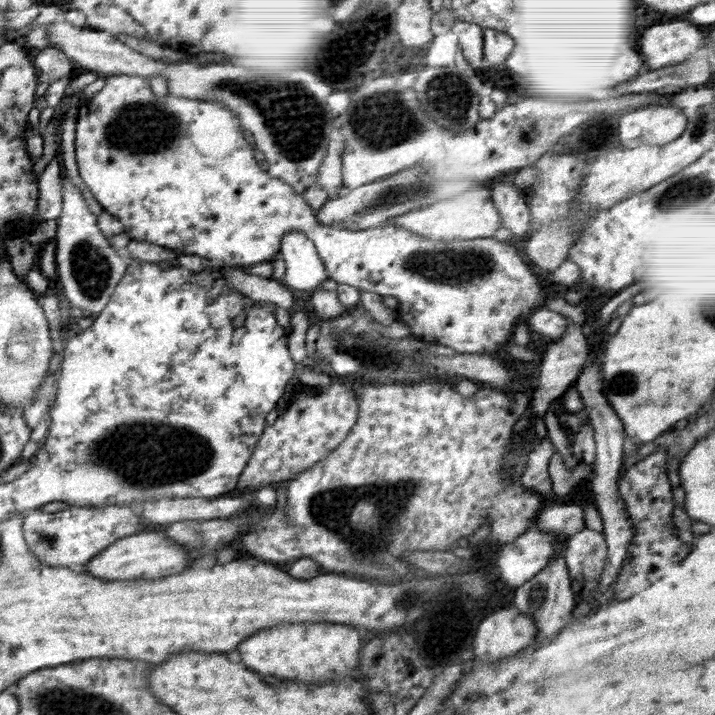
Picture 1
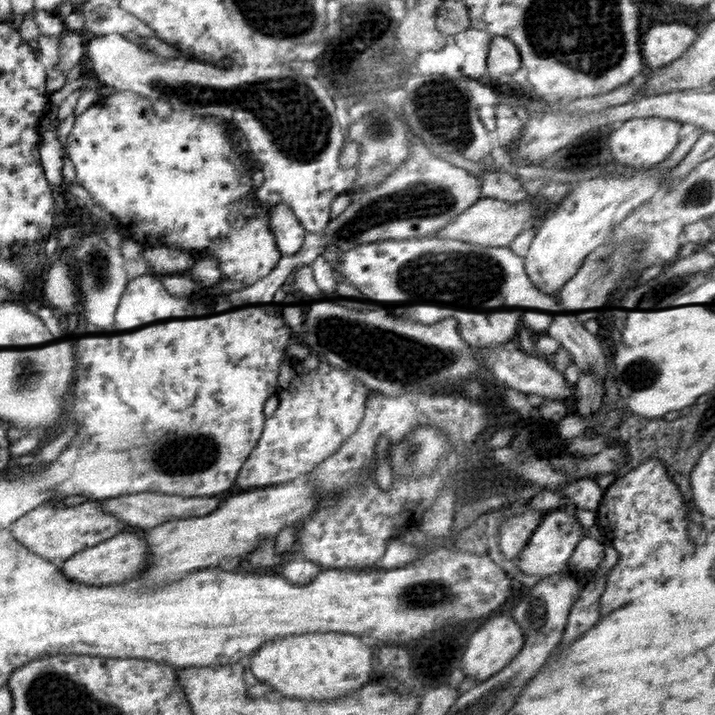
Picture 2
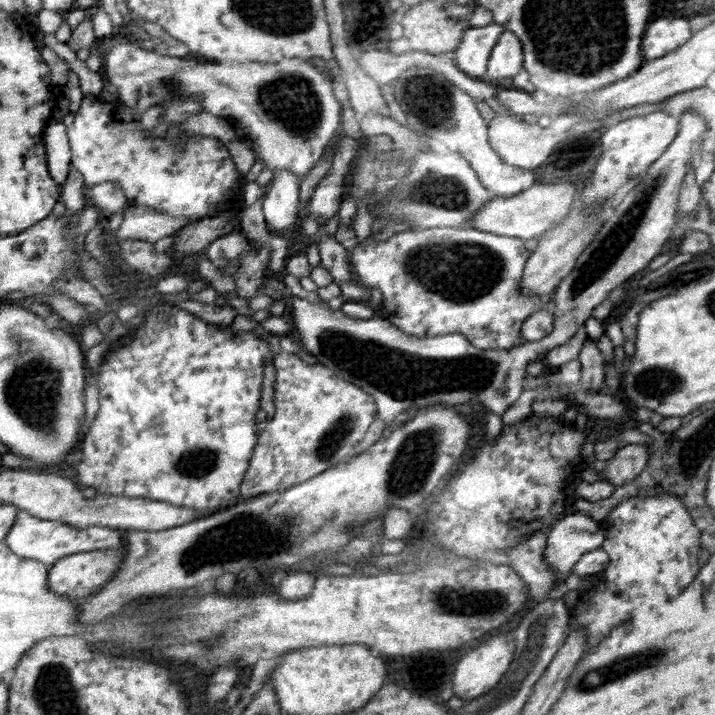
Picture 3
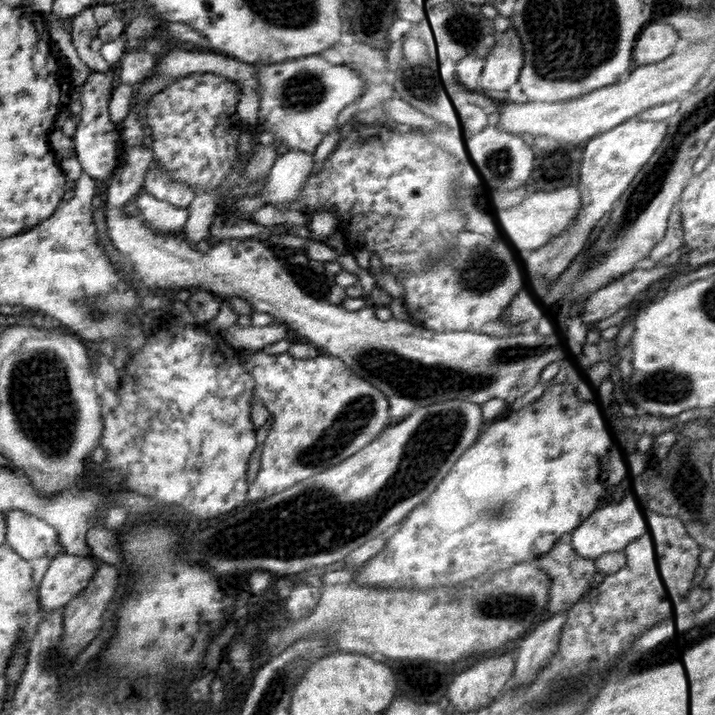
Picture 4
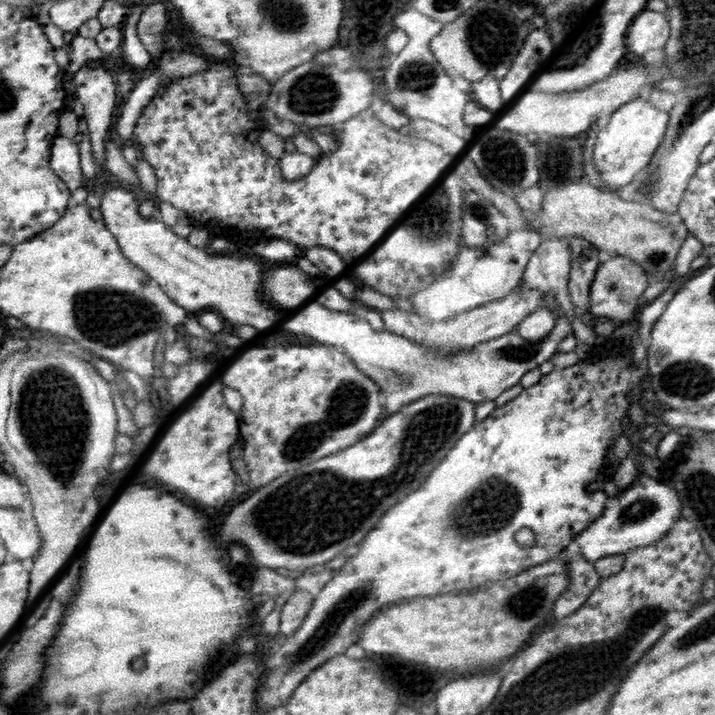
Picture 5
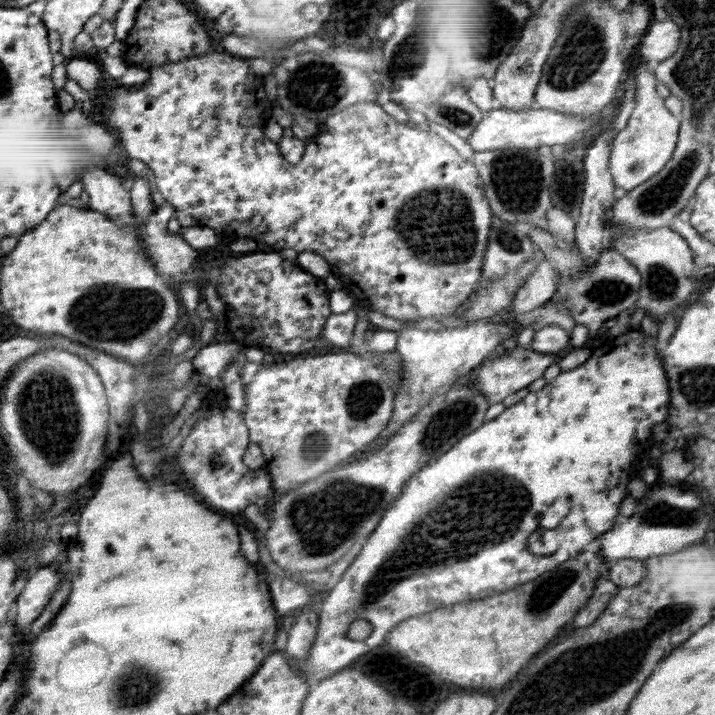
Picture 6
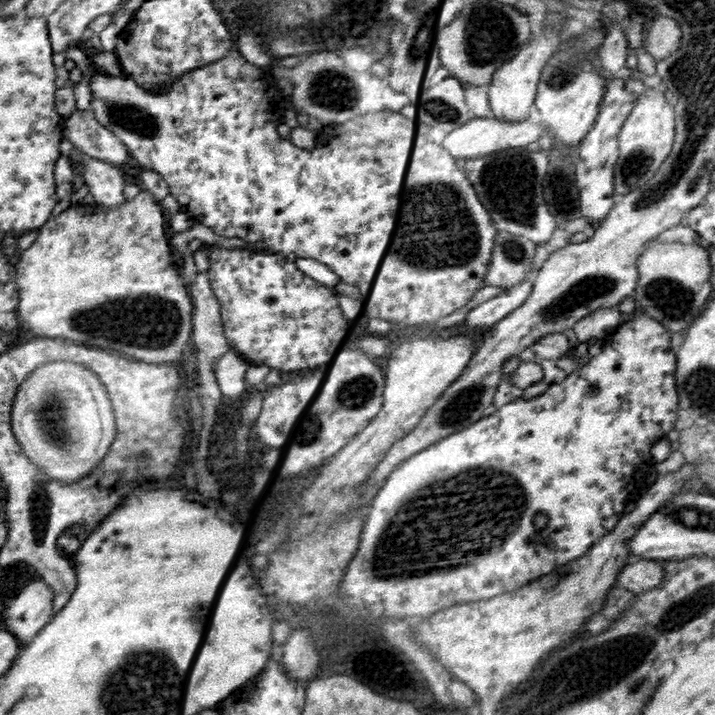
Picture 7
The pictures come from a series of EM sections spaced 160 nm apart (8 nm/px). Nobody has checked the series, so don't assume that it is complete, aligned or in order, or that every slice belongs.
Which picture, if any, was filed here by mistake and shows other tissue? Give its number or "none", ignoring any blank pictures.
none

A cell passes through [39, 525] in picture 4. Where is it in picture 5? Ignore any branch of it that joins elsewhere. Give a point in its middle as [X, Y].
[19, 528]

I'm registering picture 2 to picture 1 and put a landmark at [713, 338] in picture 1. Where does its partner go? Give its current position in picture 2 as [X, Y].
[712, 330]

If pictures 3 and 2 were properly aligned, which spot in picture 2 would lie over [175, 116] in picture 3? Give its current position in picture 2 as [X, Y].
[175, 121]

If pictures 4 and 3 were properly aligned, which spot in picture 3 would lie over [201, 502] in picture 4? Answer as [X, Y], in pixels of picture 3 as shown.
[198, 503]

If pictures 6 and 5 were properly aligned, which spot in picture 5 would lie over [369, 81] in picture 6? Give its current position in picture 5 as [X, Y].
[378, 90]

